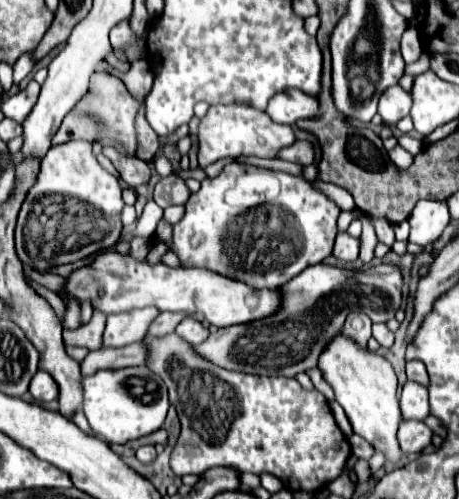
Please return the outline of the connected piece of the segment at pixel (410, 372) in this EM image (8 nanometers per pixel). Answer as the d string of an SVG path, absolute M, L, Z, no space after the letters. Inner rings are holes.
M409 361L407 363L407 379L409 381L417 381L421 385L429 385L429 377L427 377L427 369L421 361Z

